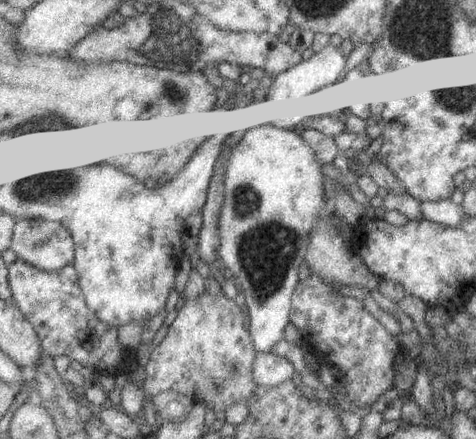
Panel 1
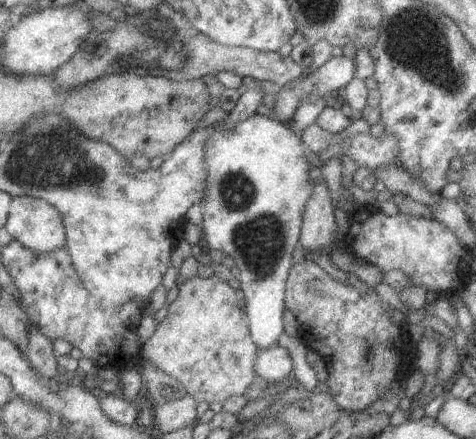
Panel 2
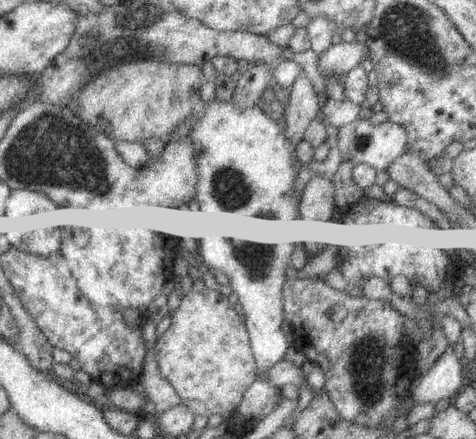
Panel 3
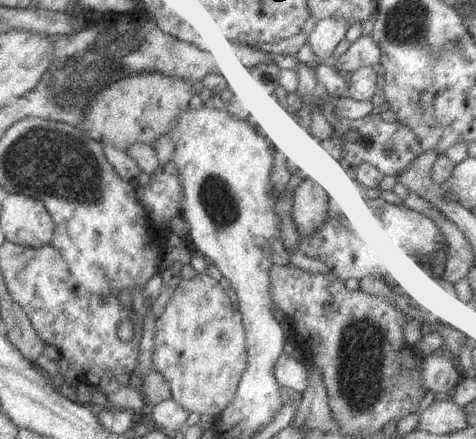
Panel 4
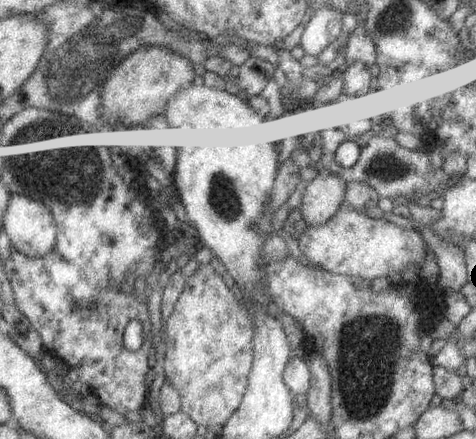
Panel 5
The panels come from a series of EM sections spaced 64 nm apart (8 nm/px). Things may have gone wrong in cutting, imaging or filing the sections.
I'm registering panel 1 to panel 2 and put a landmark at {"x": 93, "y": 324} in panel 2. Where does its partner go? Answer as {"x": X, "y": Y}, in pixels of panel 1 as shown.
{"x": 96, "y": 337}

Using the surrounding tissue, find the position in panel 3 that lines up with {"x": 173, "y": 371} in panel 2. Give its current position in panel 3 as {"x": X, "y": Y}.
{"x": 173, "y": 382}

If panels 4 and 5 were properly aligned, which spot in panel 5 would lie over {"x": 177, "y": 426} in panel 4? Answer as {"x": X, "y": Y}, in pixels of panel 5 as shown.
{"x": 187, "y": 438}

